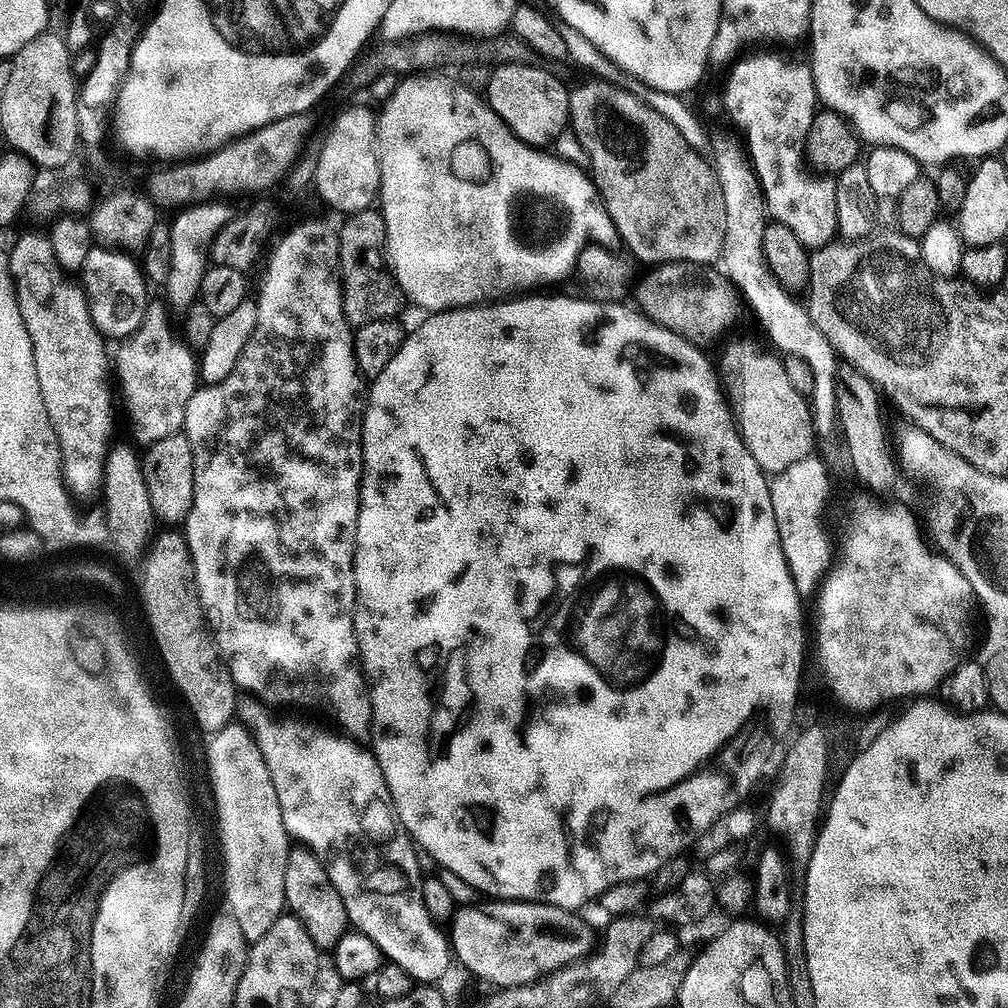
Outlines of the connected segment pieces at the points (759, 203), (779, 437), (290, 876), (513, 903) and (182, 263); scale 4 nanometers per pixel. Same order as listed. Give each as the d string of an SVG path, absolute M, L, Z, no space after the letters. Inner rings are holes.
M740 148L734 154L734 166L724 166L722 160L714 161L714 171L720 189L722 202L726 206L726 230L722 238L722 250L718 261L718 270L736 287L743 303L752 307L758 323L764 327L766 335L772 339L771 347L784 356L797 356L804 350L831 350L830 342L824 337L818 326L812 324L807 307L800 304L777 282L762 254L762 234L766 223L766 205L764 189L760 187L760 177L750 162L738 162L746 154ZM747 164L747 166L738 166Z
M740 340L737 344L730 345L721 354L720 364L718 360L718 376L722 381L722 392L734 413L734 426L740 432L746 450L750 450L756 464L755 467L763 470L765 474L775 474L786 470L786 466L794 466L794 462L813 455L813 409L810 407L805 393L794 390L794 386L790 386L790 380L785 376L783 359L771 351L768 352L763 352L756 344Z
M307 850L289 851L286 862L286 882L284 883L284 903L287 911L300 920L306 934L320 950L331 950L349 931L350 925L346 906L334 890L334 882L326 874L322 862L314 853Z
M498 900L477 902L457 907L450 921L450 948L461 965L467 968L473 977L481 976L484 980L496 984L497 989L513 988L519 984L528 984L547 976L556 968L575 964L584 959L594 948L592 932L579 920L575 911L549 904L534 904L531 900Z
M211 200L205 203L198 203L190 207L181 209L175 216L177 216L172 224L170 230L170 242L168 242L169 249L169 263L167 278L162 285L164 292L165 303L176 300L176 305L173 311L177 311L180 304L189 305L195 303L199 297L199 290L201 288L202 278L206 270L206 256L201 252L204 245L209 245L215 238L219 230L229 223L228 212L224 205L225 203Z

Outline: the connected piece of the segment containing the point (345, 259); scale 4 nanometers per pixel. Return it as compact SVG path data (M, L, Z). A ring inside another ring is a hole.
M375 207L353 212L341 228L338 228L340 258L338 275L344 294L344 317L353 329L366 322L378 322L399 317L400 307L406 304L404 291L392 275L386 263L386 222L384 213Z

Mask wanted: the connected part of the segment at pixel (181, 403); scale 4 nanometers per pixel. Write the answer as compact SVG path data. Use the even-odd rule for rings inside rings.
M149 303L142 322L119 341L120 349L114 352L114 380L120 383L118 396L124 399L128 432L140 446L183 429L186 402L190 402L198 387L197 357L179 335L172 334L167 314L163 303Z

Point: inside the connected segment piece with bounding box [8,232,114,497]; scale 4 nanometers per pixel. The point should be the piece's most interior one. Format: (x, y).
(73, 367)

